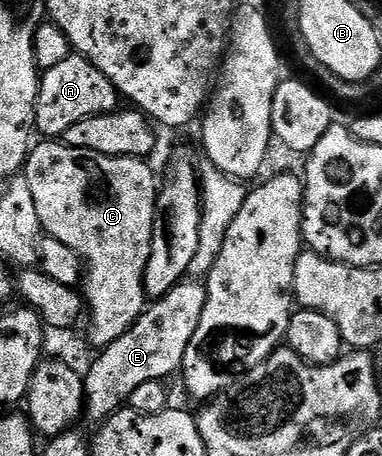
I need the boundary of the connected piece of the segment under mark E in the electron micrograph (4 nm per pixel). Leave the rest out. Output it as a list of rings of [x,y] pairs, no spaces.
[[[188,278],[183,282],[176,284],[174,290],[170,290],[162,297],[161,300],[151,301],[145,307],[144,313],[135,320],[114,342],[110,342],[99,353],[100,356],[88,368],[88,373],[83,373],[84,381],[84,399],[82,401],[83,411],[88,412],[88,416],[95,422],[103,422],[115,412],[121,411],[127,405],[130,394],[138,390],[138,386],[144,385],[145,382],[154,382],[155,380],[167,381],[167,376],[172,376],[181,371],[184,367],[184,355],[186,346],[190,346],[190,338],[194,338],[194,330],[198,330],[198,318],[202,318],[202,310],[206,306],[207,287],[195,279]]]

